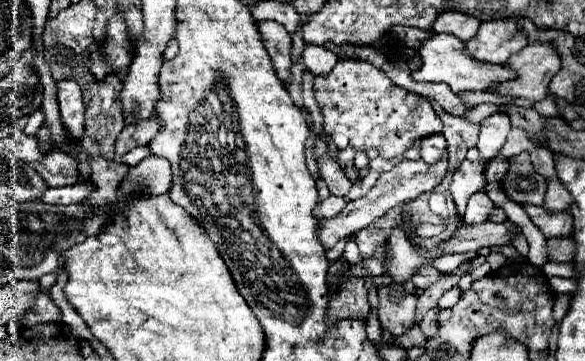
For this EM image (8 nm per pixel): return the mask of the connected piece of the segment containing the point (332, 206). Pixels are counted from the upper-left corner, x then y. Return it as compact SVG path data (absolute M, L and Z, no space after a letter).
M328 196L326 200L322 200L320 202L320 206L318 206L318 212L314 212L314 216L318 216L318 218L334 218L334 216L338 216L344 208L346 208L346 204L350 202L350 198L342 198L342 196Z

